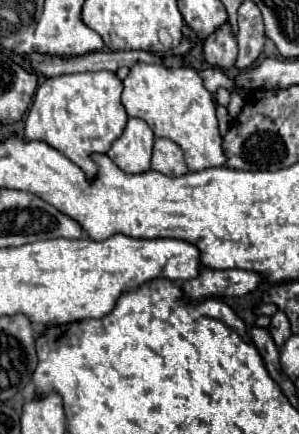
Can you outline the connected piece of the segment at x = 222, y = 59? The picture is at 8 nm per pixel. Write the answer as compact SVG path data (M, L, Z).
M225 21L211 35L203 39L203 59L211 67L229 69L237 59L237 39L233 35L231 23Z

